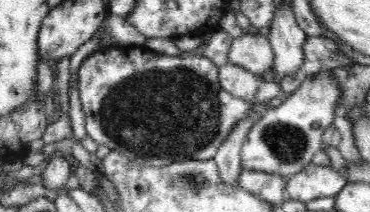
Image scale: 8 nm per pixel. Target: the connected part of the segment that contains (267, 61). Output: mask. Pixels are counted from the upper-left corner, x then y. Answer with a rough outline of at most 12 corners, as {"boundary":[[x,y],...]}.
{"boundary":[[266,36],[233,39],[228,62],[260,75],[273,67]]}

